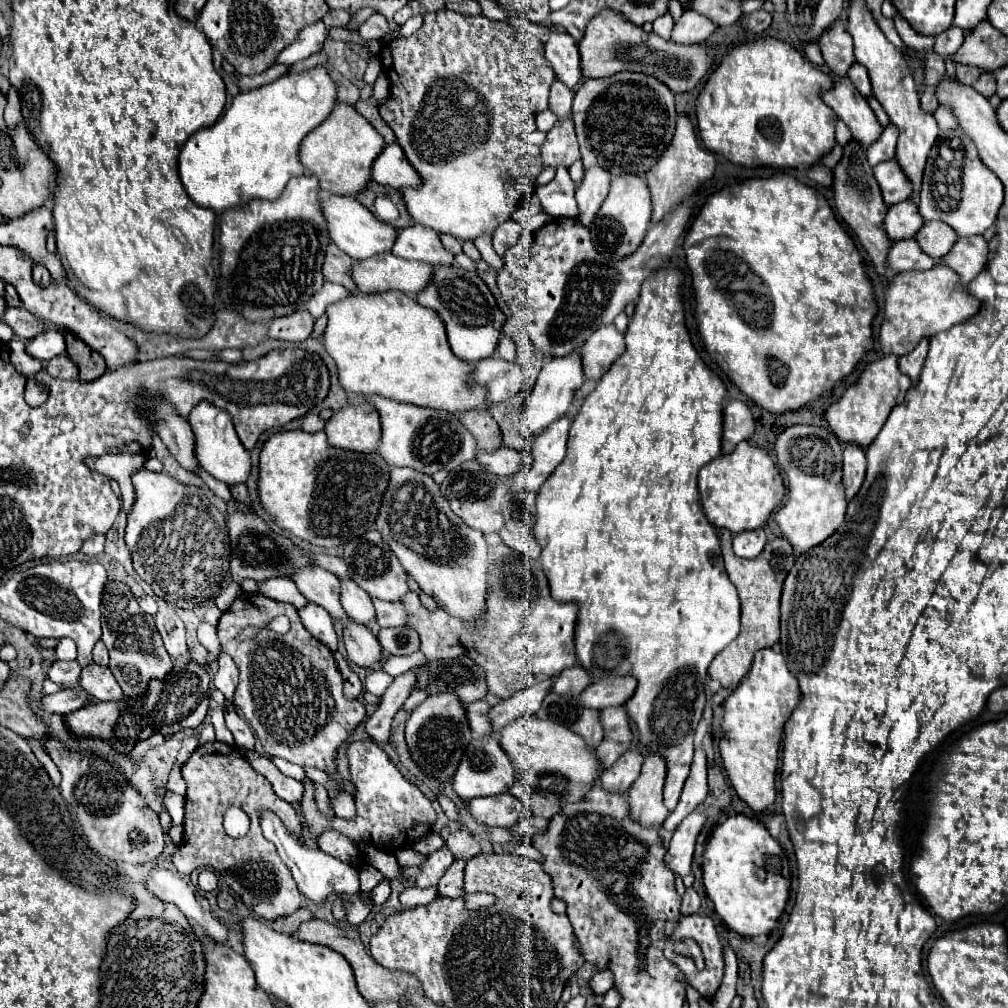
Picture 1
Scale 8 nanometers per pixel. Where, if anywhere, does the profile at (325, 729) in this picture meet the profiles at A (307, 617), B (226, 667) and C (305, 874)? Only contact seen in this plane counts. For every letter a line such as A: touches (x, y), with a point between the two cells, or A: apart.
A: touches (312, 634)
B: touches (237, 670)
C: apart

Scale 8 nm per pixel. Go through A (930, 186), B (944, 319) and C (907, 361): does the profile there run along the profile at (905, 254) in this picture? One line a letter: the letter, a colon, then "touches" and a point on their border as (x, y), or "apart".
A: apart
B: touches (916, 270)
C: apart

